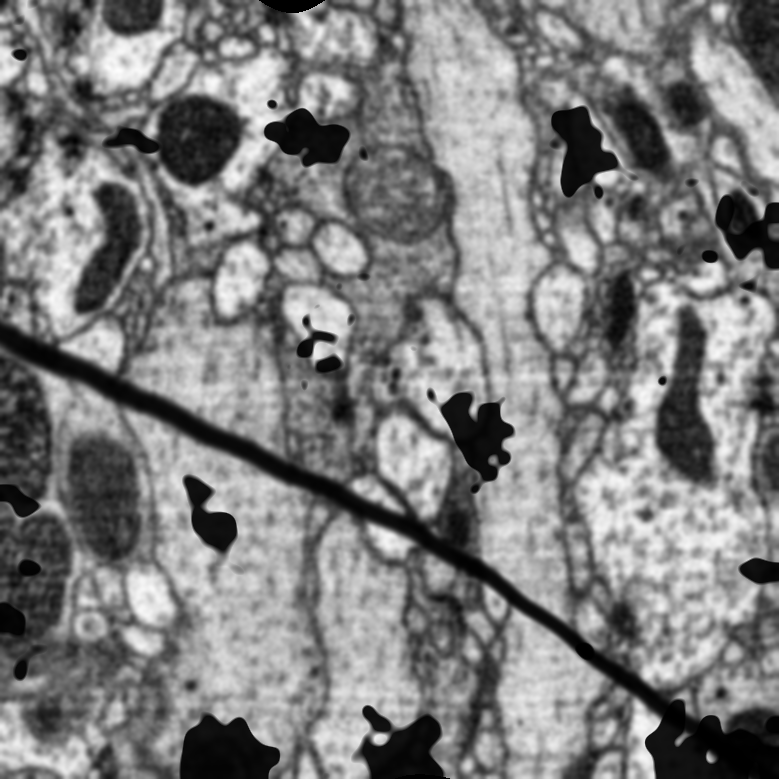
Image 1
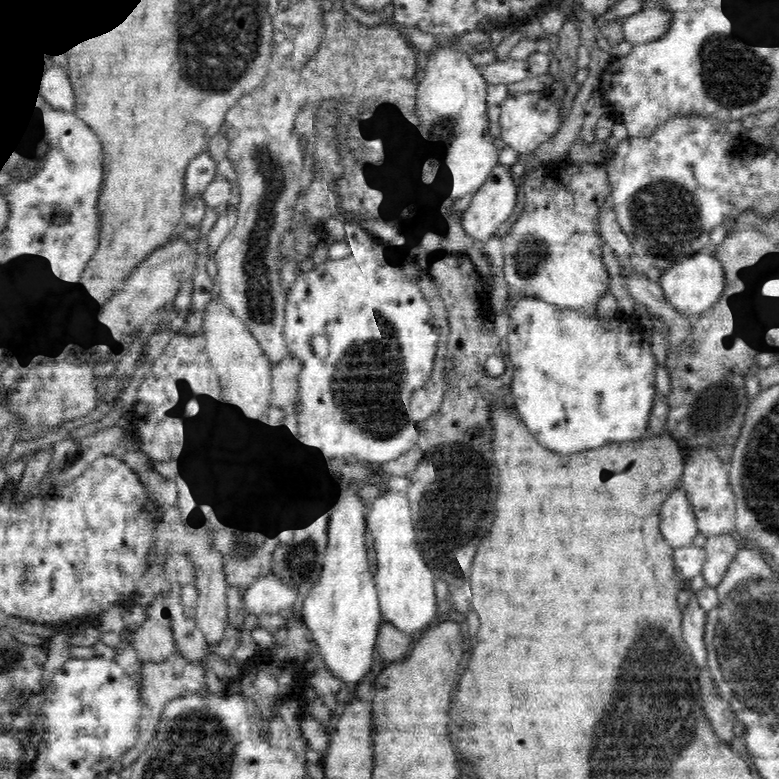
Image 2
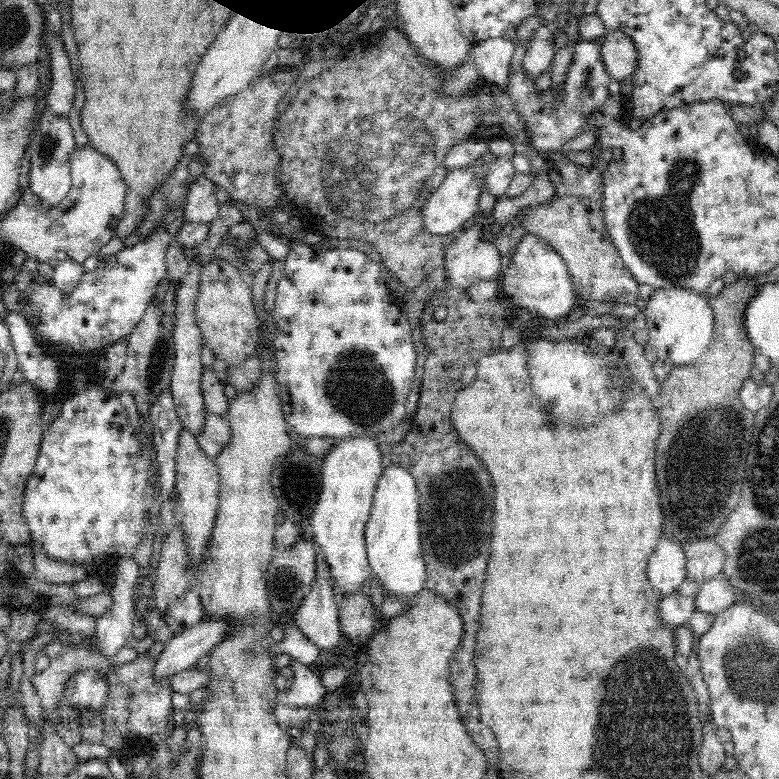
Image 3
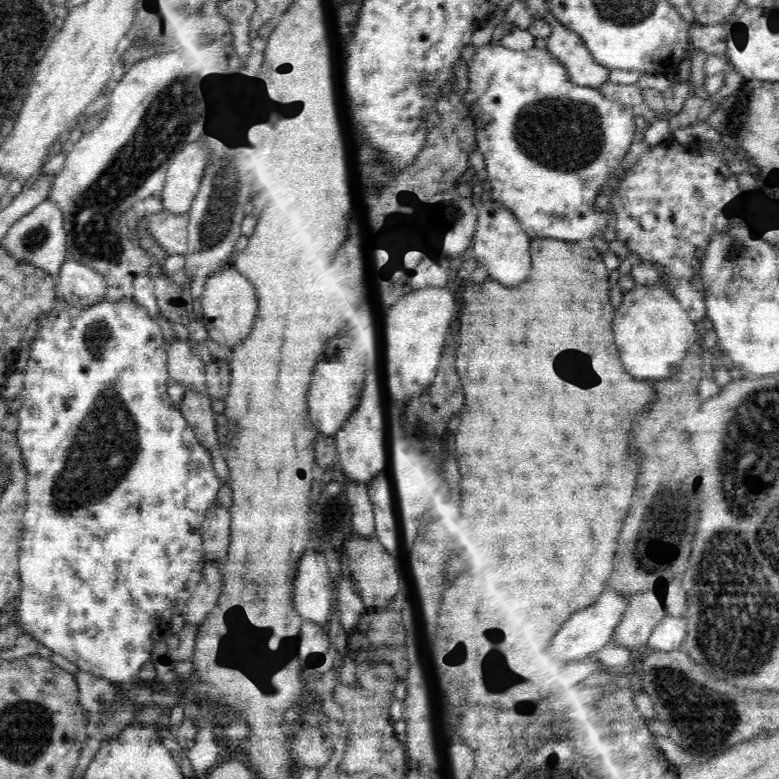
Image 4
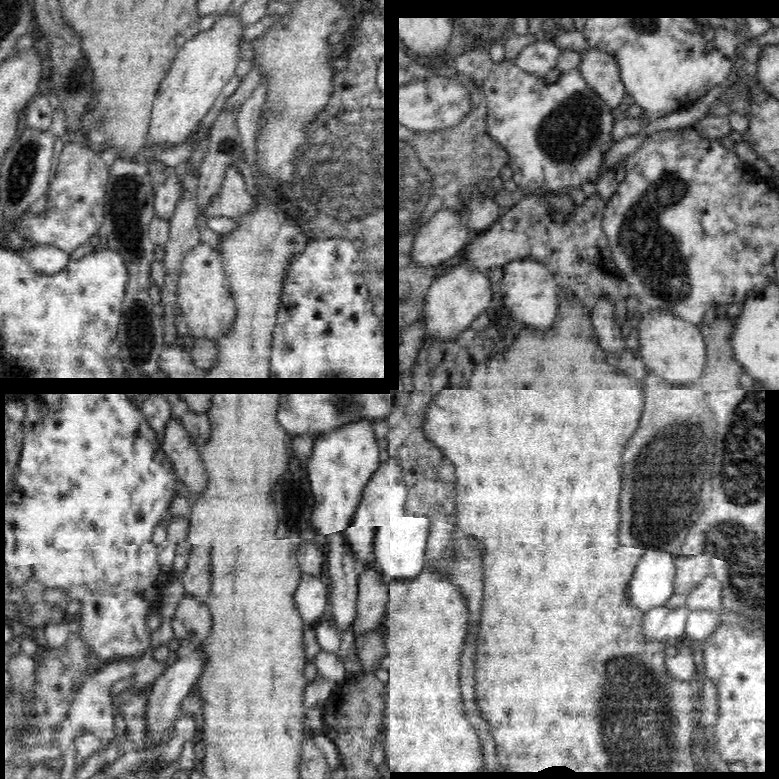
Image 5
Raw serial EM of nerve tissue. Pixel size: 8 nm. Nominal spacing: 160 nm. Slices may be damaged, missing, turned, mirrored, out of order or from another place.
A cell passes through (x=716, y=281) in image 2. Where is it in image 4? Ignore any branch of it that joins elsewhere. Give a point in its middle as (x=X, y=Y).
(x=654, y=330)

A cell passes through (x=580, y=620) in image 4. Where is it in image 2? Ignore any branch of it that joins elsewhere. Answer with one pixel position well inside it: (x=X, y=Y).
(x=678, y=524)

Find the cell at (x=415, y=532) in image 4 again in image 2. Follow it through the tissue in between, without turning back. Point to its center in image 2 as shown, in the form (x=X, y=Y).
(x=406, y=589)

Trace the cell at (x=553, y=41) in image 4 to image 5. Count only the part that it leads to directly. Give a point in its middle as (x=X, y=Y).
(x=600, y=71)

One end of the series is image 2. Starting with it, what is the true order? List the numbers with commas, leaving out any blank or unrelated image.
2, 3, 5, 1, 4

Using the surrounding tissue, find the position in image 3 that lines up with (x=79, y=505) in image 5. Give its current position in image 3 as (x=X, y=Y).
(x=88, y=501)

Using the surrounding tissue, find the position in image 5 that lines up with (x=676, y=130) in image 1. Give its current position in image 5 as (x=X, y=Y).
(x=80, y=115)

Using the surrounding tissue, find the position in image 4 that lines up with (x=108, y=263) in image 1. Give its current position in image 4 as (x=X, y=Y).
(x=645, y=238)

